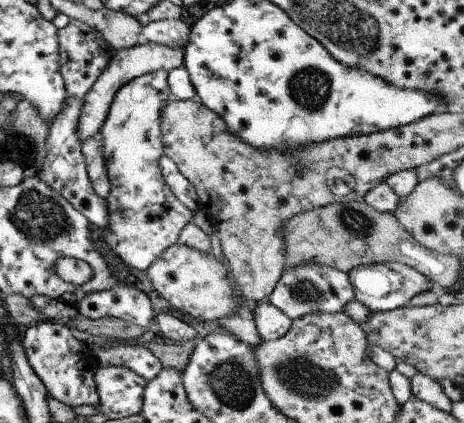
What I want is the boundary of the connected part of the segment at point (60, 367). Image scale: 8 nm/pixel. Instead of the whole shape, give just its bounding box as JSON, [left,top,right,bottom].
[19,320,99,407]

